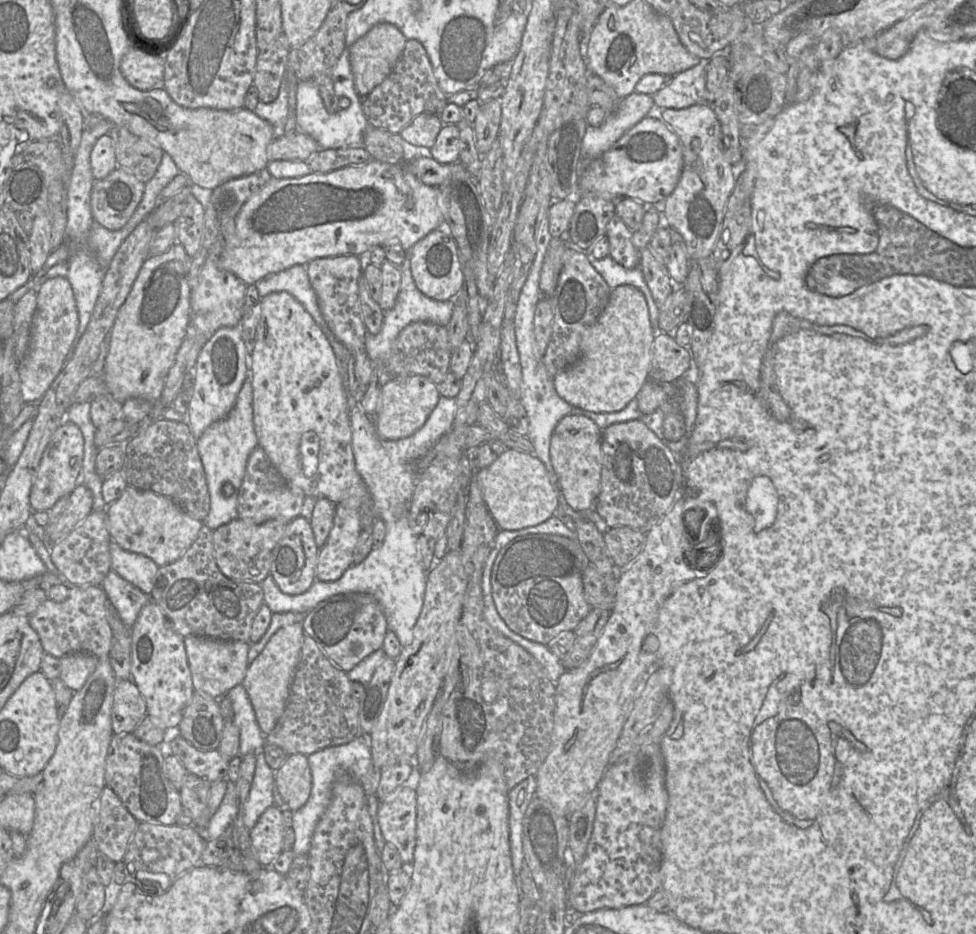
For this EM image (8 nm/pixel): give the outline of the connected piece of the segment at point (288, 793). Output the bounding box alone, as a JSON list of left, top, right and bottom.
[275,754,312,812]

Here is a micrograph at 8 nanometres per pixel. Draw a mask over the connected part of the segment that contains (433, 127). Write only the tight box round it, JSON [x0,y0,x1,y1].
[399,113,443,149]

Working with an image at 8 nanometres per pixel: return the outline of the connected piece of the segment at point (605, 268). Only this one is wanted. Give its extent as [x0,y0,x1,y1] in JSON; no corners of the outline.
[585,251,659,332]

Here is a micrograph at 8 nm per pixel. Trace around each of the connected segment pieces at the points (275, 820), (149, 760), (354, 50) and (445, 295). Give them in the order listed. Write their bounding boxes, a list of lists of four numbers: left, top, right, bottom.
[[249,805,285,866],[106,733,183,825],[349,23,407,98],[409,228,464,301]]

